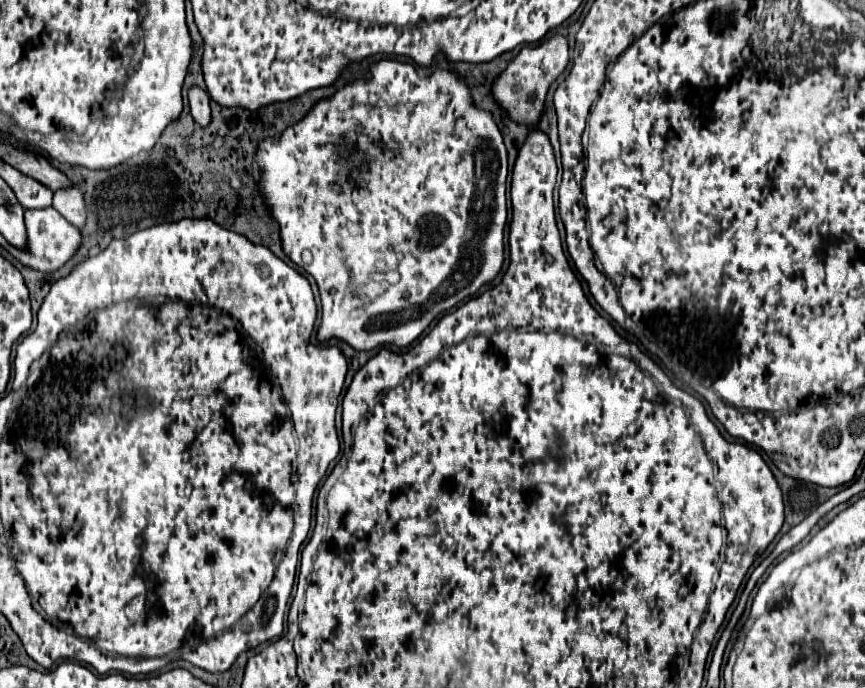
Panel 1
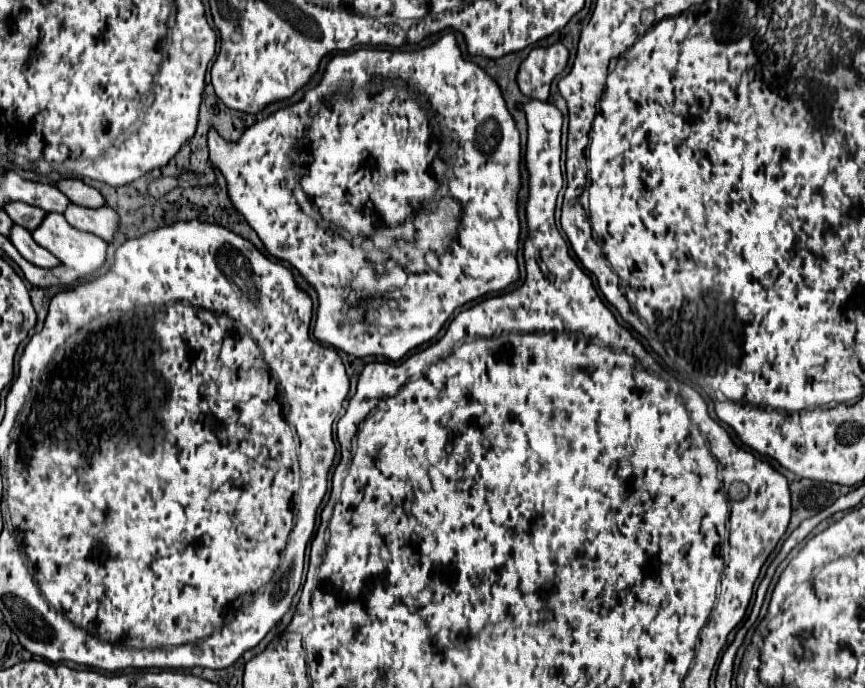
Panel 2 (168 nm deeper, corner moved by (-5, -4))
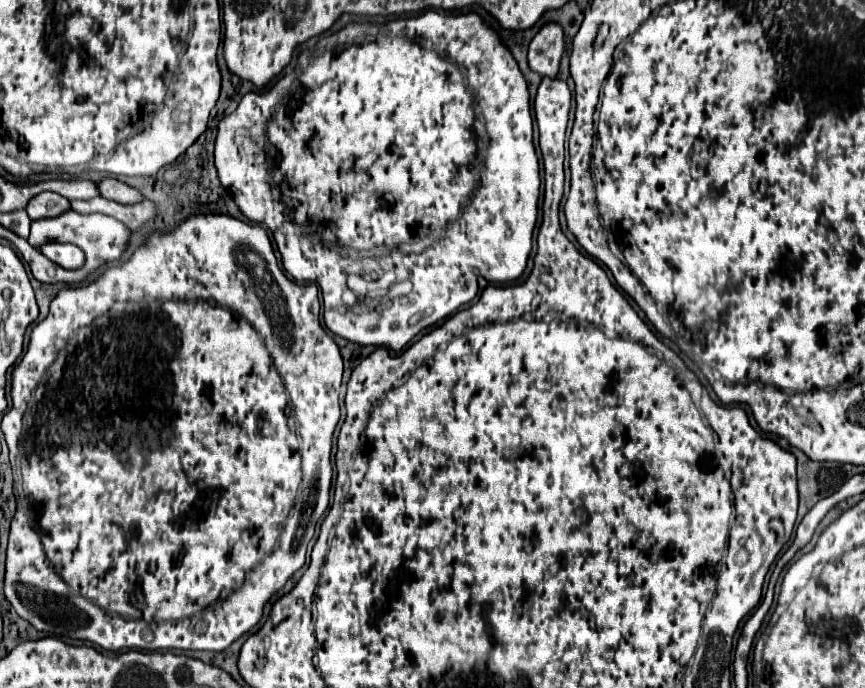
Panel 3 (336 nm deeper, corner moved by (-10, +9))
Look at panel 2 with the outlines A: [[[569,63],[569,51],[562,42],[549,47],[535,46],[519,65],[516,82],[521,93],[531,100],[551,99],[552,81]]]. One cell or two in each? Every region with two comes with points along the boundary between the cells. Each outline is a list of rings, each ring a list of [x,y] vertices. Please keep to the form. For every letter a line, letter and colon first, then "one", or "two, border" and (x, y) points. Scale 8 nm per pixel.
A: one

